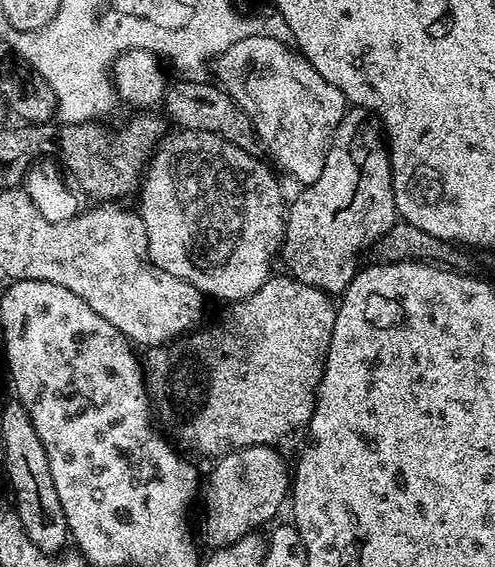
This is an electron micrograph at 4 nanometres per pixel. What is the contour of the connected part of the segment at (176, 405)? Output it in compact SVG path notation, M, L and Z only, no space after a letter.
M290 274L282 275L272 275L263 283L263 291L248 295L246 298L232 303L230 305L231 317L224 324L219 324L216 328L209 329L208 332L196 331L194 334L188 335L186 338L180 338L166 346L152 347L148 351L151 353L148 354L147 360L145 356L145 383L149 389L150 399L153 404L155 400L155 408L159 411L160 418L163 419L164 425L162 424L162 427L180 445L183 443L189 451L200 452L203 456L219 458L232 451L232 449L275 446L278 445L278 440L285 439L290 432L295 432L298 428L306 429L310 425L315 413L315 402L319 395L319 384L323 381L323 371L327 365L327 355L333 338L337 304L336 301L331 301L334 299L328 293L322 292L320 288L308 288L305 282L295 279L294 276Z

